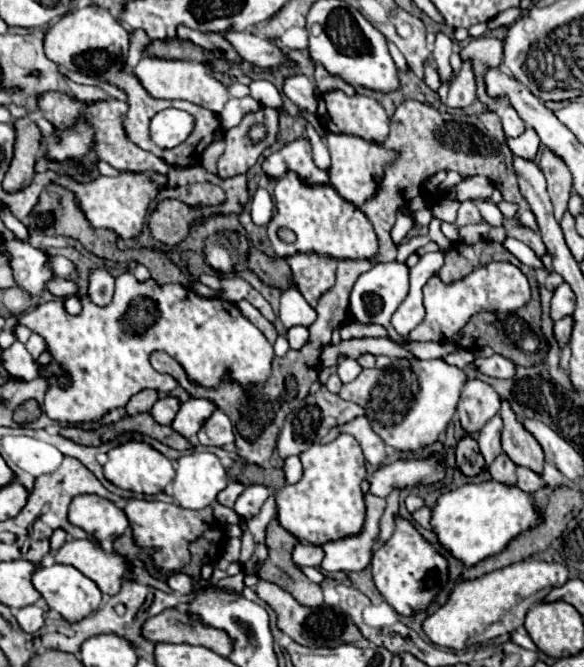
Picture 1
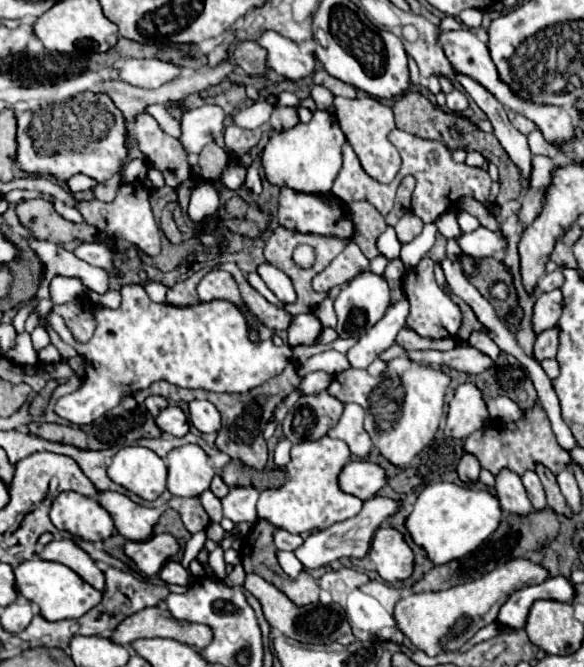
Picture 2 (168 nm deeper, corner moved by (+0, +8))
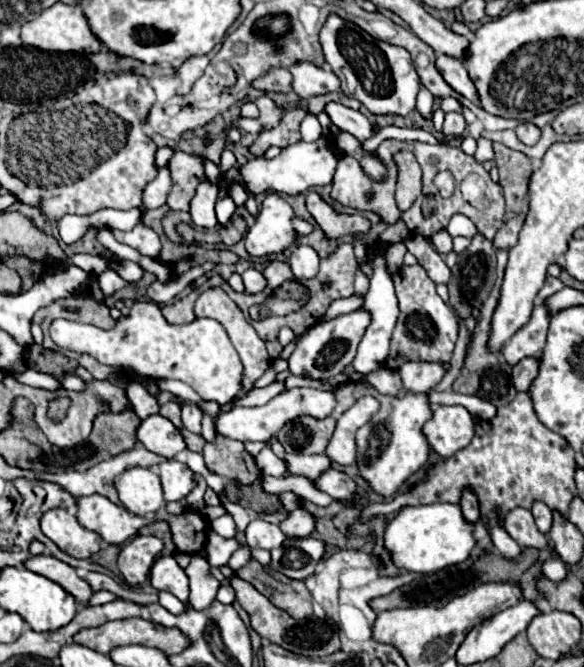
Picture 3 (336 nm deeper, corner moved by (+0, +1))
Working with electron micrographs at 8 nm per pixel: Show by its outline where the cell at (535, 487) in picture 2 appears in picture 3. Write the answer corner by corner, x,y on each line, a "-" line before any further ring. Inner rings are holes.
535,502
531,512
533,512
533,518
535,518
537,528
539,528
543,534
547,534
547,532
551,530
551,522
553,522
551,510
549,510
549,508
547,508
543,502

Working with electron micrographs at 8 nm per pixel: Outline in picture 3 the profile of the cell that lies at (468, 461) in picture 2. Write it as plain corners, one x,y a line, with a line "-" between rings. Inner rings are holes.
465,490
463,492
463,498
461,498
461,510
463,510
463,518
471,524
477,524
479,522
479,502
475,498
475,494
471,490

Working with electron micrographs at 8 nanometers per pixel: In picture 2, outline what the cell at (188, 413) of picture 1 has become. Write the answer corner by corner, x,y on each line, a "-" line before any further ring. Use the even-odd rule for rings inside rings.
173,405
173,407
167,407
159,413
159,417
155,419
157,427
163,431
163,433
171,433
175,437
183,437
187,431
189,431
189,421
187,421
187,415
181,407

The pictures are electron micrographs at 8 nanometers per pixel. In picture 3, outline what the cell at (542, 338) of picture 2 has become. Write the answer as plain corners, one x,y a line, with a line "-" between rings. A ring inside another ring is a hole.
525,358
517,366
513,366
511,382
513,382
515,390
517,392
525,392
527,386
531,386
531,382
535,380
537,370
539,370
539,360
537,358

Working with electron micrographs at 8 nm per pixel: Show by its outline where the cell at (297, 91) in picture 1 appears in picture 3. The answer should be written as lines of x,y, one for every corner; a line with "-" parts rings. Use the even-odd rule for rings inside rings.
331,102
331,104
327,104
325,112
333,120
333,124
337,124
341,130
353,134
361,142
365,142
367,138
371,138
375,134
375,132
371,132
373,124
369,122
369,118
365,118
361,112
355,112
343,104

